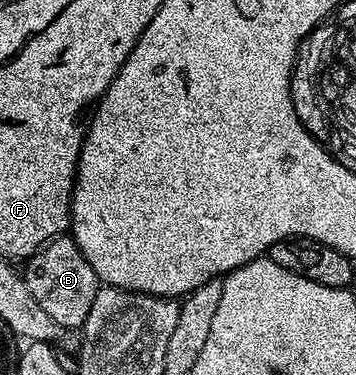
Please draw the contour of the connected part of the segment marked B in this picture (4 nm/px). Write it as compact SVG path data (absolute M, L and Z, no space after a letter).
M59 236L47 242L31 258L25 259L24 266L28 292L36 296L36 304L40 304L40 308L44 308L44 312L48 312L56 324L82 327L88 320L88 312L92 312L92 300L96 300L100 283L92 264L84 260L84 252L80 252L73 237Z

